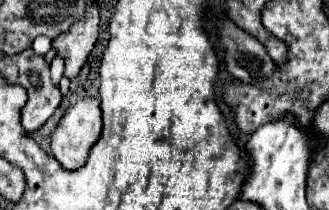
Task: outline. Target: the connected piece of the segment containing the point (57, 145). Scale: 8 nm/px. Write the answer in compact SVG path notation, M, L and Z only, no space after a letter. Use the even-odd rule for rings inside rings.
M97 98L79 100L65 112L57 128L53 130L51 154L67 170L83 166L91 144L95 144L95 140L99 138L101 128L103 126L99 100Z

